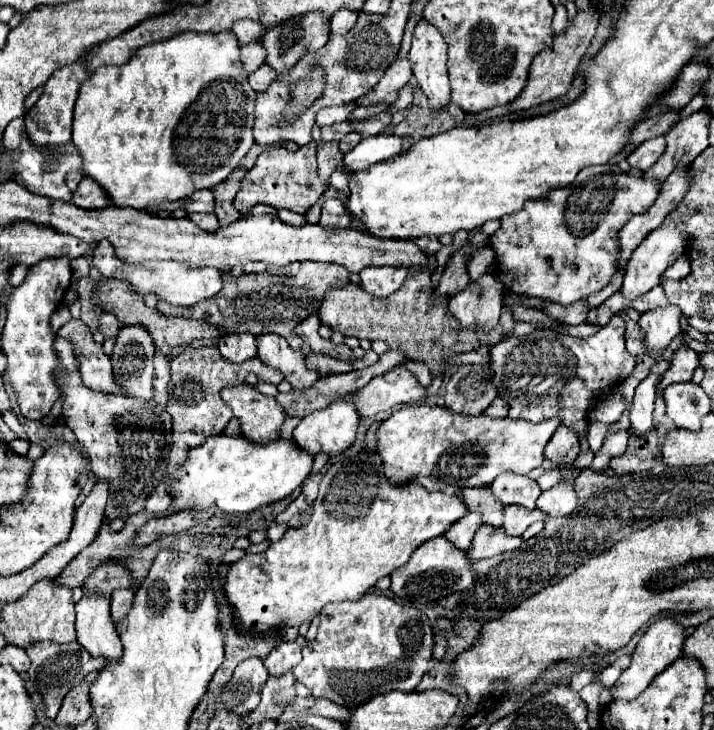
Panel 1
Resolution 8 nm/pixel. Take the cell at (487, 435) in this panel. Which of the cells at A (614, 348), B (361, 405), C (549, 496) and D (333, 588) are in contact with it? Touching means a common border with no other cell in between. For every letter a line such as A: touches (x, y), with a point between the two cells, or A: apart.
A: touches (535, 423)
B: touches (409, 404)
C: apart
D: touches (409, 482)

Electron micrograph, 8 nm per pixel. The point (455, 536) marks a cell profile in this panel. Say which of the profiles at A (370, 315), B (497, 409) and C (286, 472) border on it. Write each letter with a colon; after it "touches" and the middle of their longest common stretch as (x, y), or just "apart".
A: apart
B: apart
C: apart

